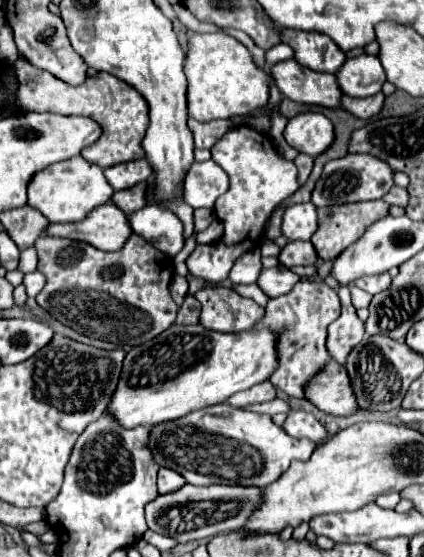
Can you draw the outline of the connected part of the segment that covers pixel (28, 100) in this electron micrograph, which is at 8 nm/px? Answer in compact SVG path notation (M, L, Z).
M24 57L16 61L16 75L20 81L20 89L16 93L16 105L20 105L22 111L51 112L66 116L82 115L94 119L102 127L102 137L96 143L82 149L80 153L86 161L106 169L118 163L144 157L140 141L148 127L148 105L140 97L140 93L136 93L136 89L124 85L124 81L120 81L118 77L112 77L108 73L98 73L94 77L88 77L82 85L68 85L64 81L58 81L50 73L36 69Z

